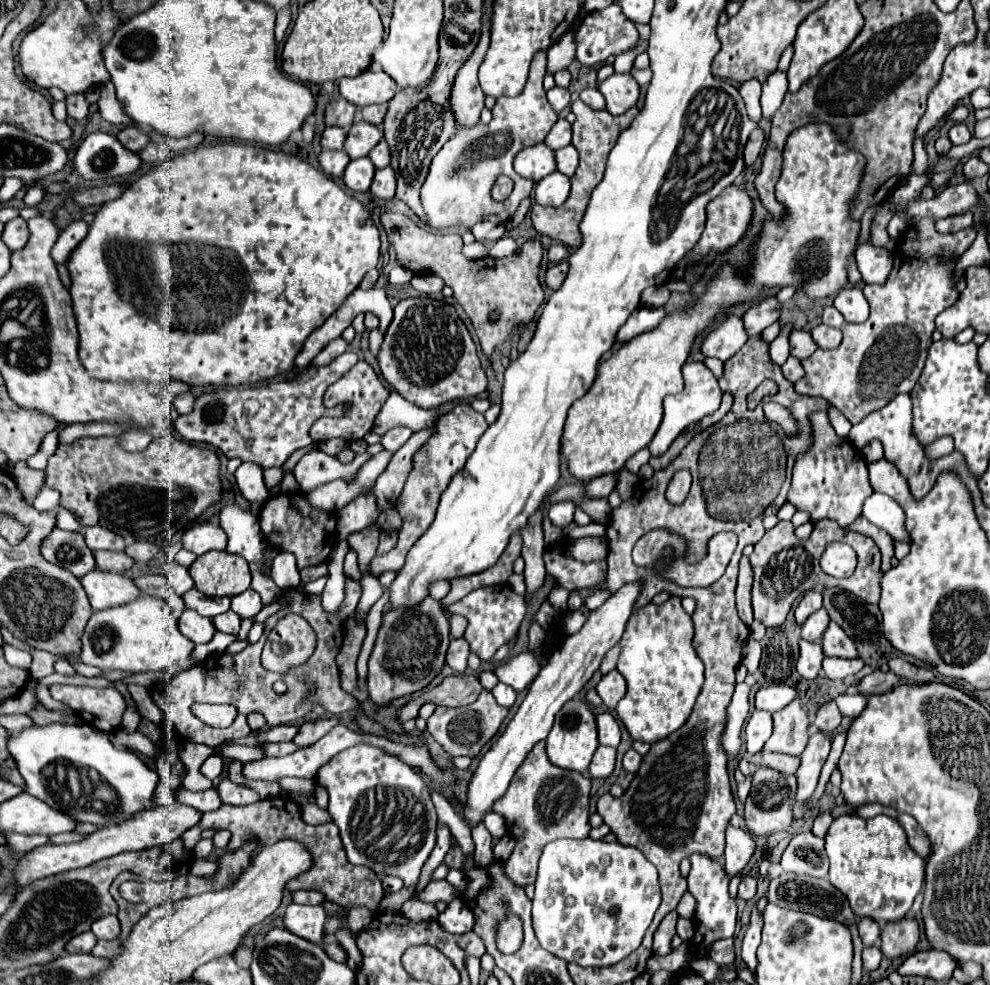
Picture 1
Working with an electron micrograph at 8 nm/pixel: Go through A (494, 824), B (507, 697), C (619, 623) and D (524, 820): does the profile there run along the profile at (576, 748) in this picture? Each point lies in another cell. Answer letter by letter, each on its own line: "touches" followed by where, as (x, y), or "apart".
A: apart
B: apart
C: touches (556, 714)
D: touches (557, 765)

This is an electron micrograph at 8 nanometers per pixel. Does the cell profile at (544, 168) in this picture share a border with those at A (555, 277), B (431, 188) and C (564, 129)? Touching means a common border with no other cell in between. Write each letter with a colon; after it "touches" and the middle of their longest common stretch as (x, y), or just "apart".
A: apart
B: touches (514, 158)
C: touches (548, 146)

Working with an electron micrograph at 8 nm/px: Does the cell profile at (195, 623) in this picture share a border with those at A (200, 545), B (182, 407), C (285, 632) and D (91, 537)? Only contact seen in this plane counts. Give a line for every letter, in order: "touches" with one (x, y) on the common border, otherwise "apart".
A: apart
B: apart
C: apart
D: apart

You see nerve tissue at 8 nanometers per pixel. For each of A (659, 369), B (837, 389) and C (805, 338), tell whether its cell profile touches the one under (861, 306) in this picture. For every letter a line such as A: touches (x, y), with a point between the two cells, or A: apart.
A: touches (842, 289)
B: touches (869, 309)
C: apart

